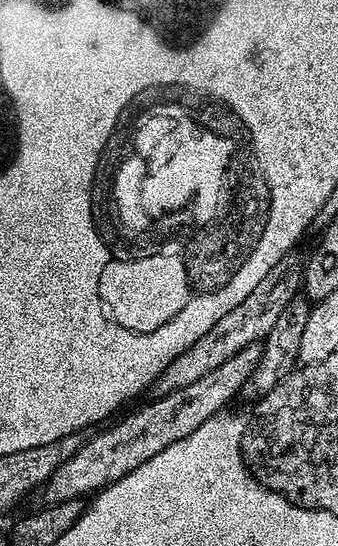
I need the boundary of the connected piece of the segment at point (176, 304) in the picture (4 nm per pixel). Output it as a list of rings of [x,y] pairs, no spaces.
[[[150,256],[128,262],[110,258],[99,276],[100,300],[105,314],[112,322],[136,334],[154,331],[173,319],[190,302],[190,290],[192,294],[182,260],[175,257]]]

